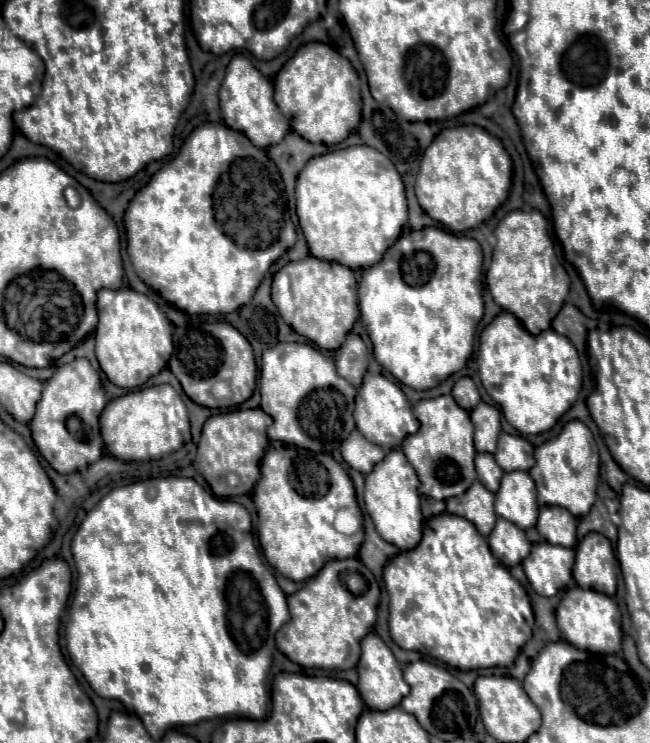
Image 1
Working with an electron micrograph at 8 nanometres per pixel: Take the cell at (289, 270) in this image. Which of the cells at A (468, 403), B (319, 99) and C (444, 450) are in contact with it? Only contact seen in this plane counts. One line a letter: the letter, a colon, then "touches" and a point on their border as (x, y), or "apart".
A: apart
B: apart
C: apart

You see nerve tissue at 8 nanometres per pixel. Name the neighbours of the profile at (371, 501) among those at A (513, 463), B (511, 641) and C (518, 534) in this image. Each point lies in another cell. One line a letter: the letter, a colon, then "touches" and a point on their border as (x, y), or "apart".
A: apart
B: touches (419, 540)
C: apart

